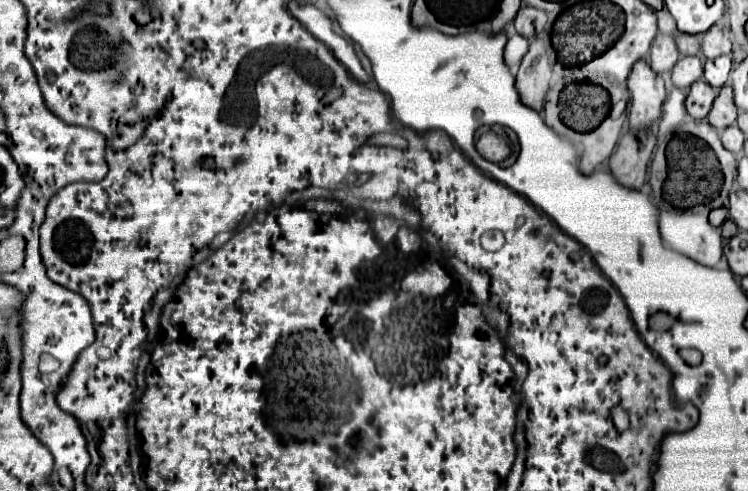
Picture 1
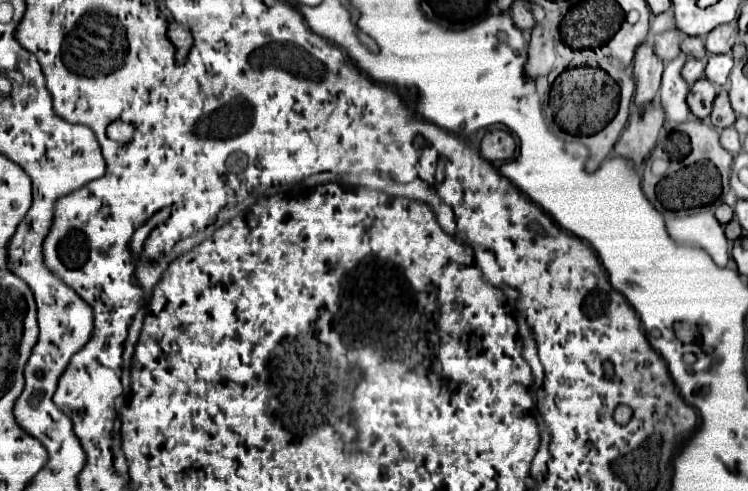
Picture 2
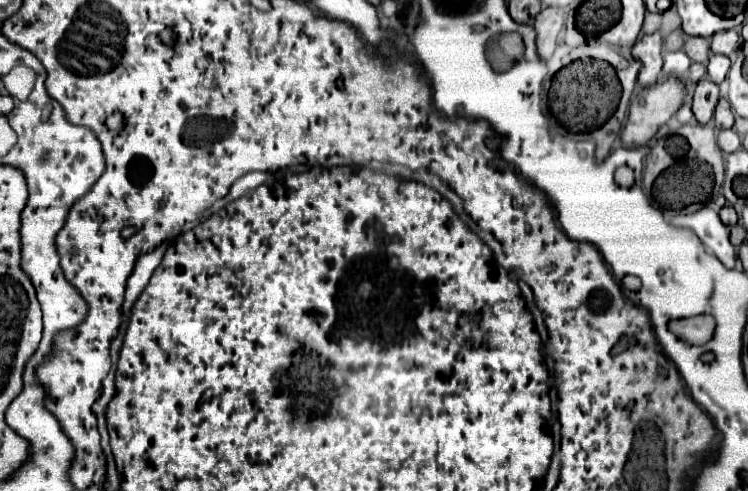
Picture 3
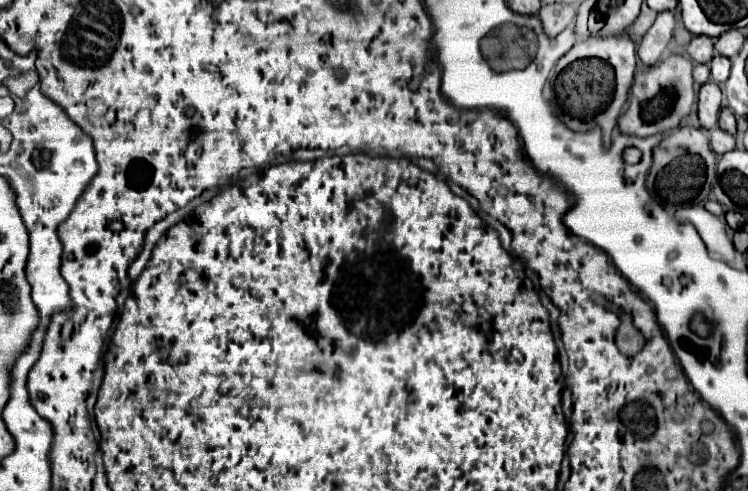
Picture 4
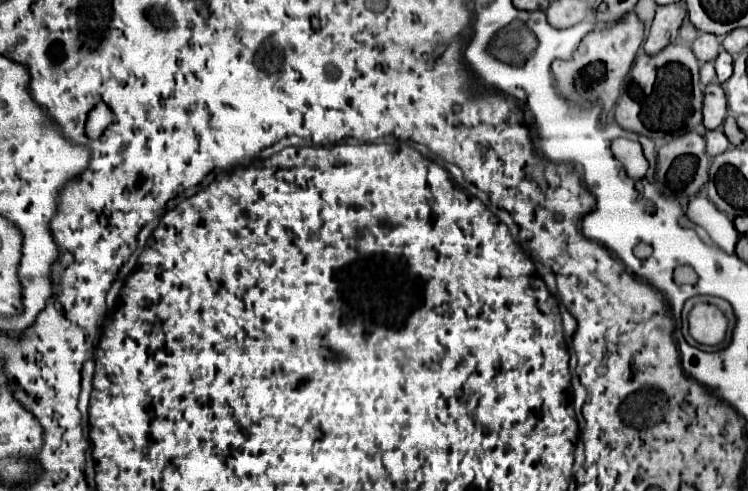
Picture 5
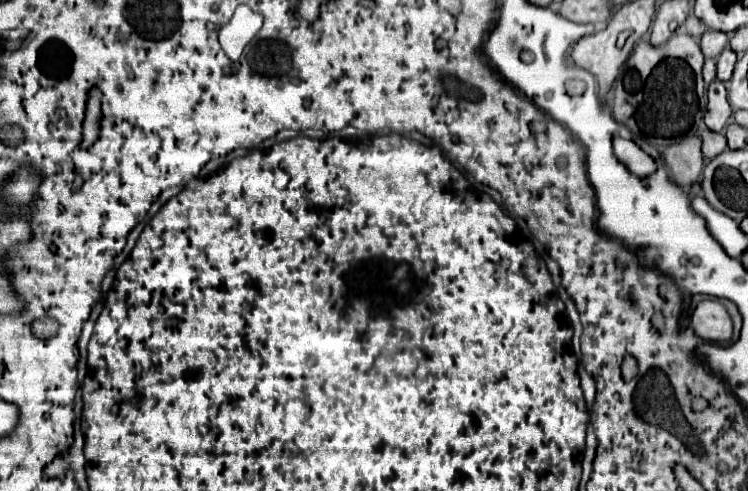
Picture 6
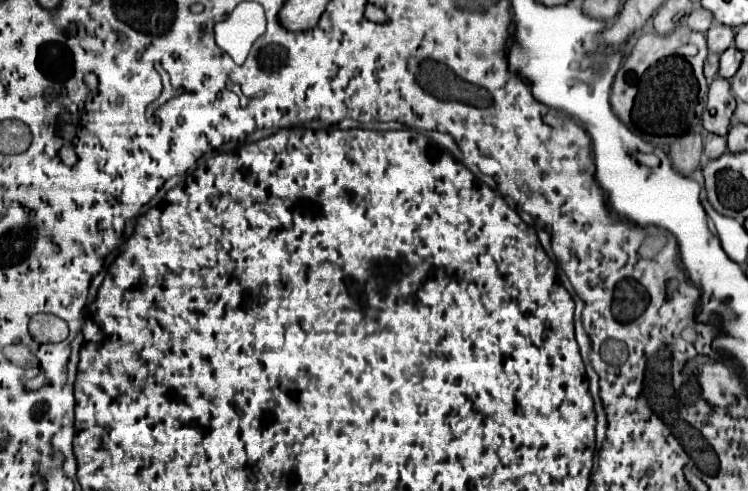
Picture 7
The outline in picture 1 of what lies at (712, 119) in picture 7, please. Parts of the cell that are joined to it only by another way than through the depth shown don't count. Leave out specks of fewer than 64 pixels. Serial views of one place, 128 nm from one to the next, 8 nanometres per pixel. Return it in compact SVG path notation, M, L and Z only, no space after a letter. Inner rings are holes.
M696 80L696 84L692 84L690 94L686 98L686 110L692 118L706 118L712 102L716 98L716 90L712 86L708 86L704 80Z

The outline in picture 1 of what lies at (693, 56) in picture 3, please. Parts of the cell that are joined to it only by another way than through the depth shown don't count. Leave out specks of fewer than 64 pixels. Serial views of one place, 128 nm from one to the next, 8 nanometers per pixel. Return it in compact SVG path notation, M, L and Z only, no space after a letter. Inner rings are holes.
M678 34L676 36L676 44L682 56L692 56L692 54L700 54L700 40L698 36L692 34Z

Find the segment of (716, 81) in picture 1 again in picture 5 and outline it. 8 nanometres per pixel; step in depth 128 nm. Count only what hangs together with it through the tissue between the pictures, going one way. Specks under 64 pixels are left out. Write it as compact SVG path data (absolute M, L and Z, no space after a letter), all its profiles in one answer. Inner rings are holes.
M722 50L716 58L716 76L720 84L732 76L732 56L726 50Z

